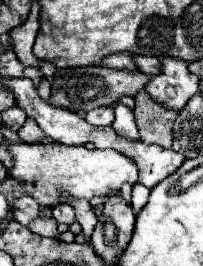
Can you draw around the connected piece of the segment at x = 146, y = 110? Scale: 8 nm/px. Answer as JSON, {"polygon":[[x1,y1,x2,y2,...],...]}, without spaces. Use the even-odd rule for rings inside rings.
{"polygon":[[141,90,135,96,135,118,141,134,141,142,159,144,163,148,171,148,171,128,177,118,177,112,169,112,161,104,149,100,149,94]]}

